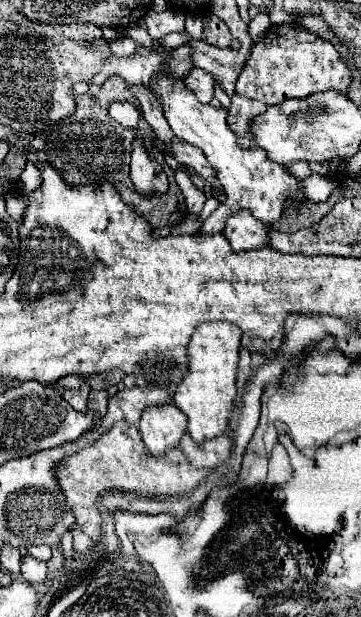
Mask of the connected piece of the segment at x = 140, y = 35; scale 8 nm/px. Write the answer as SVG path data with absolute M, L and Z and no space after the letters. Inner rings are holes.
M137 25L137 27L131 27L125 31L127 37L131 37L133 41L137 41L141 47L151 47L151 43L155 43L149 33L147 33L147 27L145 25Z

